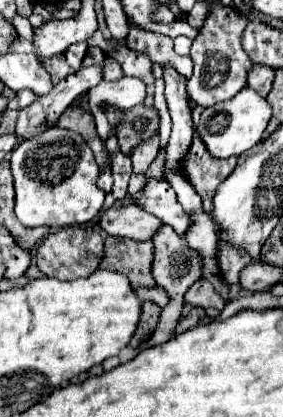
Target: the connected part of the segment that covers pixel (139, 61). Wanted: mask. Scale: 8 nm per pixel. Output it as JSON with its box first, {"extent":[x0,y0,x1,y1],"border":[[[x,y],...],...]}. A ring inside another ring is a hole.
{"extent":[88,31,154,107],"border":[[[96,31],[92,37],[90,37],[90,43],[88,45],[94,45],[94,47],[100,47],[104,49],[106,54],[114,54],[118,58],[124,75],[130,75],[130,77],[138,77],[146,83],[148,87],[148,95],[146,95],[146,101],[144,105],[146,107],[154,107],[154,73],[152,73],[152,59],[142,53],[142,51],[135,51],[128,49],[125,45],[111,46],[105,37],[102,37],[100,31]]]}

